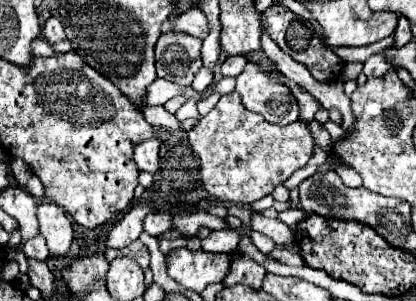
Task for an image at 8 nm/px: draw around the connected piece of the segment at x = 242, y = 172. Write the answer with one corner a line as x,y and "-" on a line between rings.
237,92
221,96
217,106
199,120
199,124
193,128
193,132
189,132
189,142
201,162
199,172
201,172
203,188
211,196
229,200
235,204
253,204
255,200
261,200
263,196
271,194
275,186
283,184
295,170
303,168
309,162
309,158
313,154
313,146
315,146
307,122
293,122
287,126
269,124
263,120
263,116
247,110

